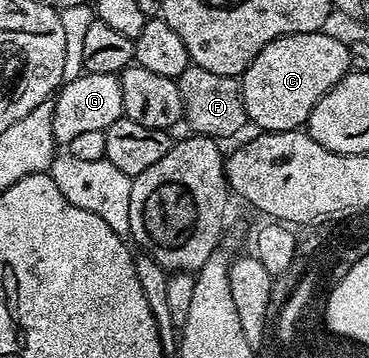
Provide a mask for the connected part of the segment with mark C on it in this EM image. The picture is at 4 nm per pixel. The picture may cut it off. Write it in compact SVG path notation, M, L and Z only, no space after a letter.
M326 32L277 37L252 59L240 78L246 120L251 126L259 125L259 130L268 133L302 129L318 100L351 72L349 44Z

